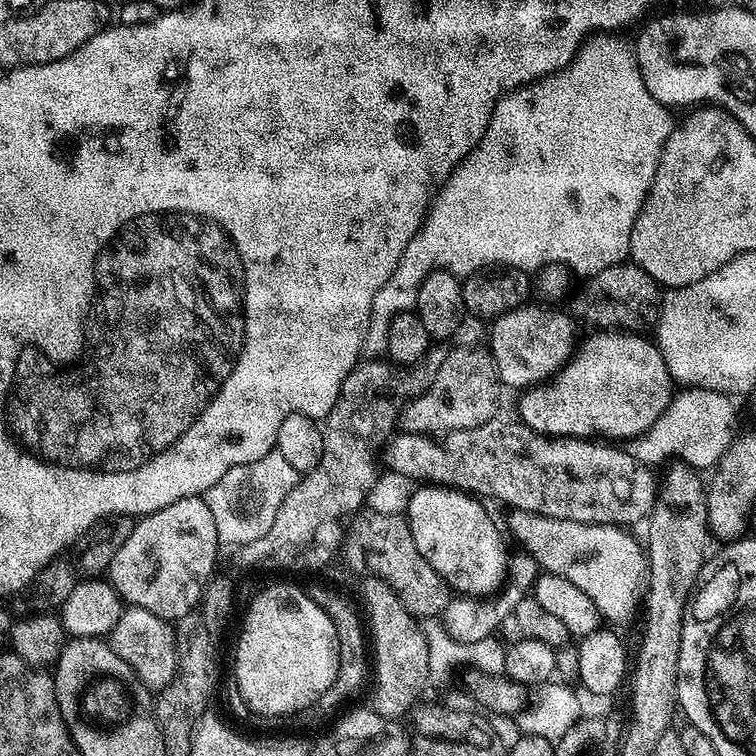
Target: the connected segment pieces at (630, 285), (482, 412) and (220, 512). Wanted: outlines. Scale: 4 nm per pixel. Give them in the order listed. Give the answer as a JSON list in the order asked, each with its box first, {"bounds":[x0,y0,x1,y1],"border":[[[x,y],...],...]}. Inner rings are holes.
[{"bounds":[570,262,662,330],"border":[[[631,262],[606,266],[606,270],[591,277],[585,284],[588,285],[585,286],[584,293],[573,302],[570,312],[577,321],[597,324],[595,327],[600,330],[640,330],[644,319],[651,312],[653,315],[657,311],[662,296],[661,285],[650,278],[650,274],[646,274],[646,270],[642,270],[639,264]]]},{"bounds":[402,348,502,434],"border":[[[456,348],[440,360],[432,385],[415,397],[402,414],[404,432],[417,434],[460,434],[474,426],[482,426],[497,415],[496,399],[502,385],[498,379],[496,361],[491,351],[484,348]]]},{"bounds":[203,450,298,546],"border":[[[273,450],[258,462],[246,462],[242,466],[234,466],[214,482],[208,491],[203,493],[206,506],[210,506],[210,515],[214,517],[214,526],[218,526],[218,538],[221,545],[239,546],[258,542],[274,526],[274,518],[278,518],[278,510],[282,502],[286,502],[286,494],[294,490],[298,474],[282,454]]]}]

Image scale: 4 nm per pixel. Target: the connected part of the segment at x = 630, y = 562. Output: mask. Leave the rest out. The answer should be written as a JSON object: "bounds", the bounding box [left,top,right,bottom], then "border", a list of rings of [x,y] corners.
{"bounds":[508,512,648,624],"border":[[[508,512],[508,528],[512,536],[521,544],[523,551],[536,559],[537,565],[545,573],[553,572],[562,578],[570,578],[574,586],[585,591],[594,604],[598,606],[601,617],[605,621],[613,620],[616,624],[624,624],[636,612],[636,603],[641,602],[648,583],[648,557],[645,549],[631,536],[631,531],[610,524],[583,524],[562,518],[550,518],[537,512]]]}

